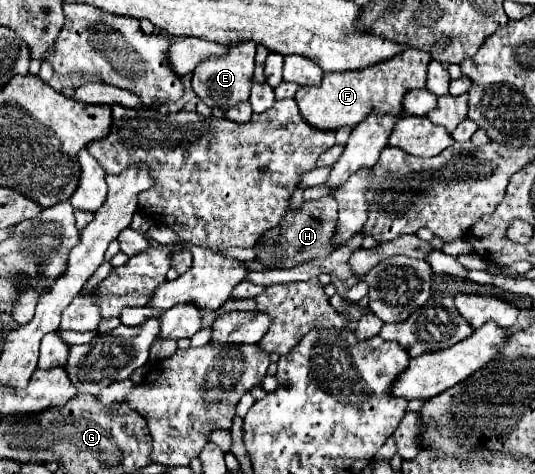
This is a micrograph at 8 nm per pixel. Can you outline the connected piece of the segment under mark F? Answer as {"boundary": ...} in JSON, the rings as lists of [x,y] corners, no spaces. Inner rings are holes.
{"boundary":[[[408,46],[404,52],[384,62],[378,62],[376,66],[368,66],[362,70],[348,70],[348,72],[324,72],[322,84],[302,86],[294,98],[298,102],[300,114],[314,128],[338,130],[346,124],[356,126],[370,112],[398,114],[402,110],[404,92],[412,88],[424,88],[430,60],[432,60],[430,52],[422,52],[418,48]]]}

